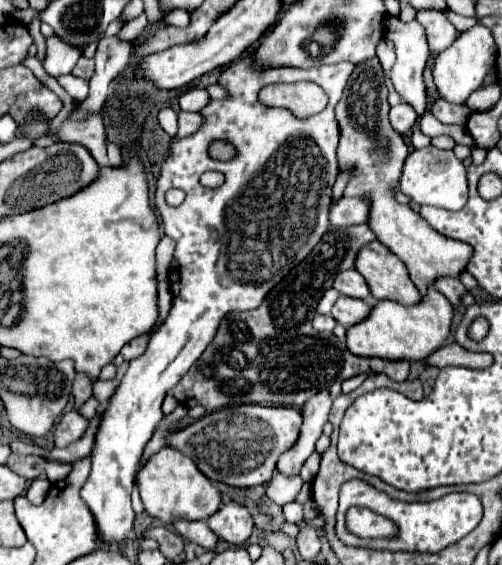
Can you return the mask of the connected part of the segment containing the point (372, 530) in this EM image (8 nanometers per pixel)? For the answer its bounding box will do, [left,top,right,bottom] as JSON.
[346,507,393,537]

